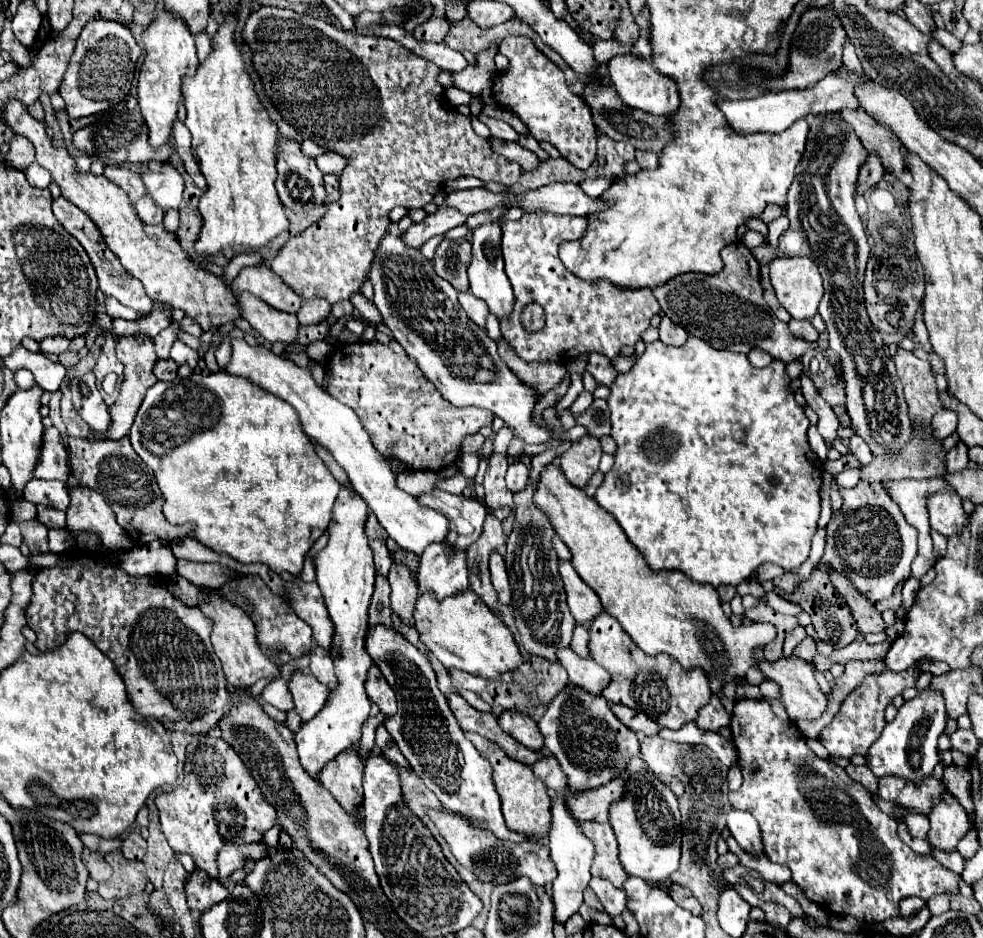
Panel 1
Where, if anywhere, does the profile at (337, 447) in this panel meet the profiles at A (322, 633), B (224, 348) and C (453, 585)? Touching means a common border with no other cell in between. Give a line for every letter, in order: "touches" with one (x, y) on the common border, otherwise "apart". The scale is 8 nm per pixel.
A: apart
B: touches (230, 356)
C: touches (433, 543)

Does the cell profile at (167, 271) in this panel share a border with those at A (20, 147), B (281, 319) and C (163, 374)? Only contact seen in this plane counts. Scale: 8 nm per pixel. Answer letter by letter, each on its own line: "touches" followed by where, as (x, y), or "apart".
A: touches (30, 141)
B: touches (239, 307)
C: apart

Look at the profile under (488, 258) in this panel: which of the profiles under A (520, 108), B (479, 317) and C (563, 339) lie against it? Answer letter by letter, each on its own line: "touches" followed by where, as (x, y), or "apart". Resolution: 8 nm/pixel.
A: apart
B: touches (480, 299)
C: touches (506, 275)

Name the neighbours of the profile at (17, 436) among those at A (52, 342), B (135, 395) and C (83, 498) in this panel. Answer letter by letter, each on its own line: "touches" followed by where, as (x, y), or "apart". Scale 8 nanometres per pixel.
A: apart
B: apart
C: apart

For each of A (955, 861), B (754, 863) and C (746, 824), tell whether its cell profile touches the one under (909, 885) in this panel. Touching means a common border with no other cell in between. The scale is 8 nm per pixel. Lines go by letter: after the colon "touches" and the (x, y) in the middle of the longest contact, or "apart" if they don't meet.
A: touches (945, 867)
B: touches (781, 864)
C: touches (758, 825)

